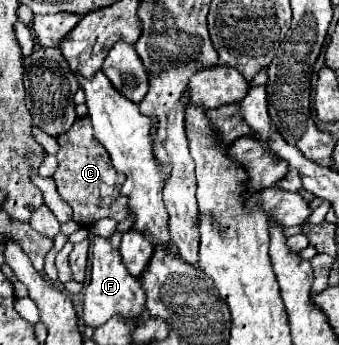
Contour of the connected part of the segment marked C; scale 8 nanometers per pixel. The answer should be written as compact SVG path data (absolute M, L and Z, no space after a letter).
M78 117L70 131L58 137L60 151L58 151L58 171L54 173L54 181L58 187L60 197L72 205L74 221L84 227L92 227L98 219L112 217L122 221L128 215L128 199L120 193L124 175L114 171L110 163L110 155L102 143L96 141L92 135L92 125L88 117Z

